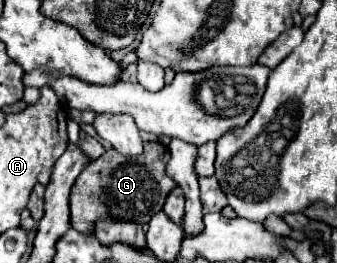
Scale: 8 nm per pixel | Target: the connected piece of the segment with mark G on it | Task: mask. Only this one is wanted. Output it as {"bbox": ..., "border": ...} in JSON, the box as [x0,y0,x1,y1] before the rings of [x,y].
{"bbox":[70,142,176,232],"border":[[[146,142],[146,152],[142,162],[136,158],[126,158],[114,148],[108,148],[100,158],[92,160],[84,172],[76,178],[70,194],[70,222],[78,232],[92,232],[94,222],[104,214],[116,218],[126,218],[132,222],[148,224],[150,218],[162,210],[166,196],[176,188],[176,182],[170,180],[164,172],[170,158],[168,148],[162,142]]]}

